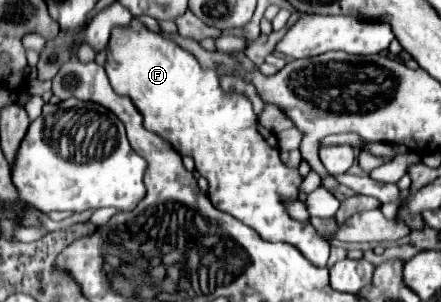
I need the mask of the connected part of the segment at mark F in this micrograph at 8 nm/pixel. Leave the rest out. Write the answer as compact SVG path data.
M134 18L128 26L118 26L116 30L112 30L104 68L108 72L110 84L116 90L116 94L128 96L136 106L136 110L142 114L146 130L158 134L176 152L194 158L198 174L208 180L208 198L218 210L228 212L236 220L248 224L264 240L292 244L304 254L304 258L308 258L308 262L314 262L314 266L320 268L326 266L330 256L329 241L320 238L320 234L316 234L310 222L298 222L290 218L280 202L282 196L298 198L298 186L302 178L298 170L290 170L288 166L282 164L274 134L270 132L268 136L264 134L252 110L252 104L244 94L222 92L218 76L212 70L202 70L198 60L190 52L182 50L170 38L150 32L138 18Z

